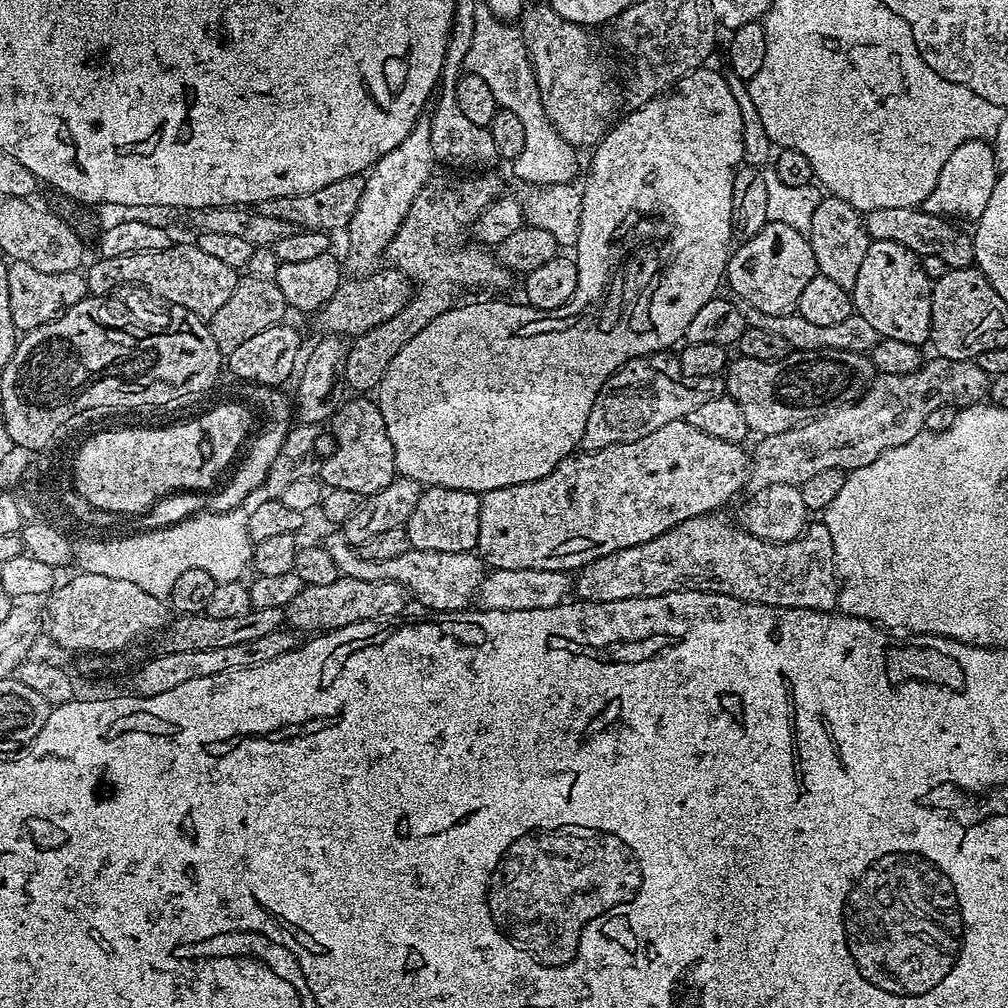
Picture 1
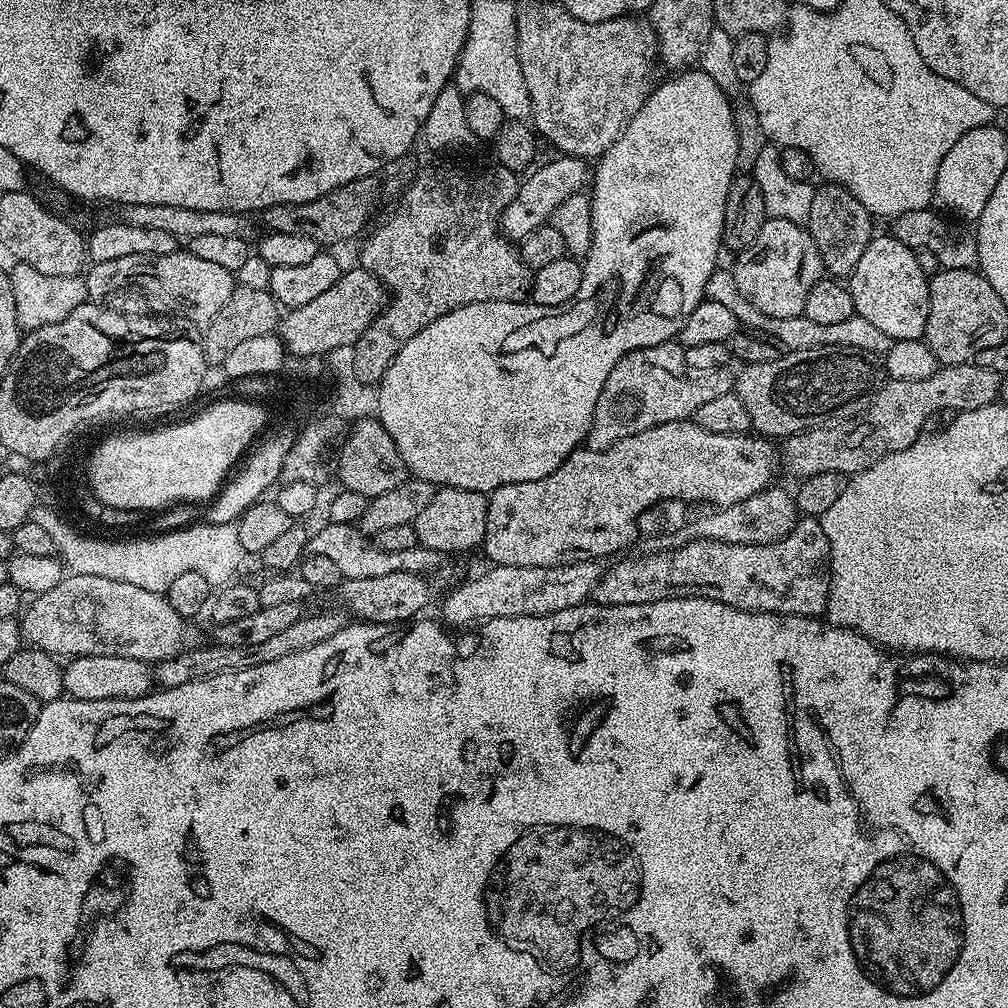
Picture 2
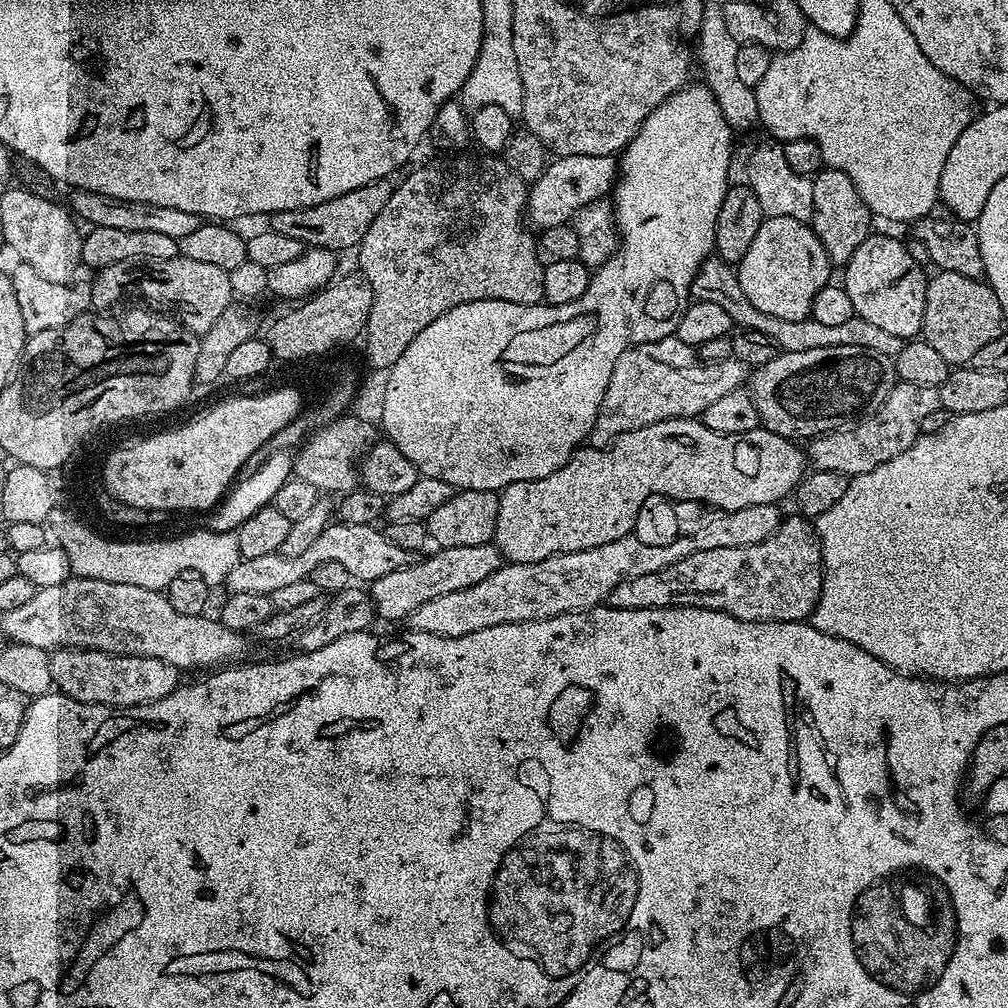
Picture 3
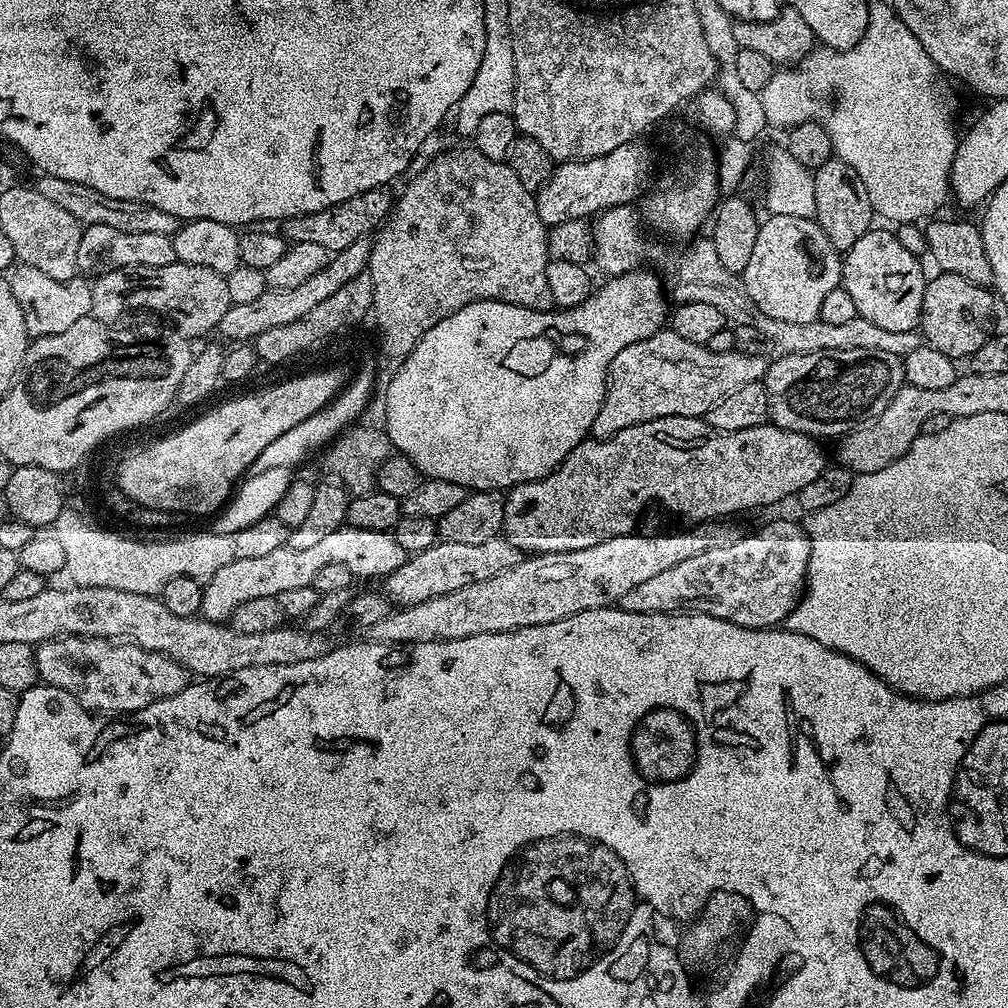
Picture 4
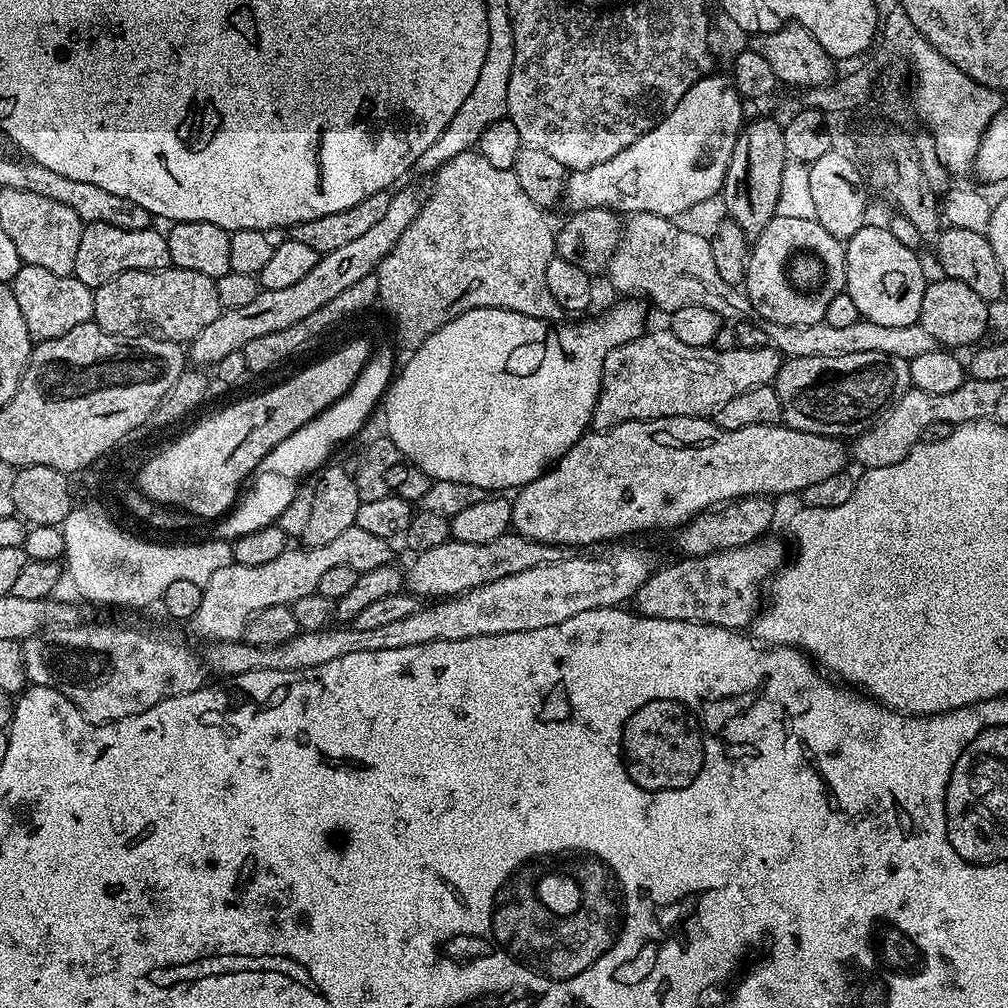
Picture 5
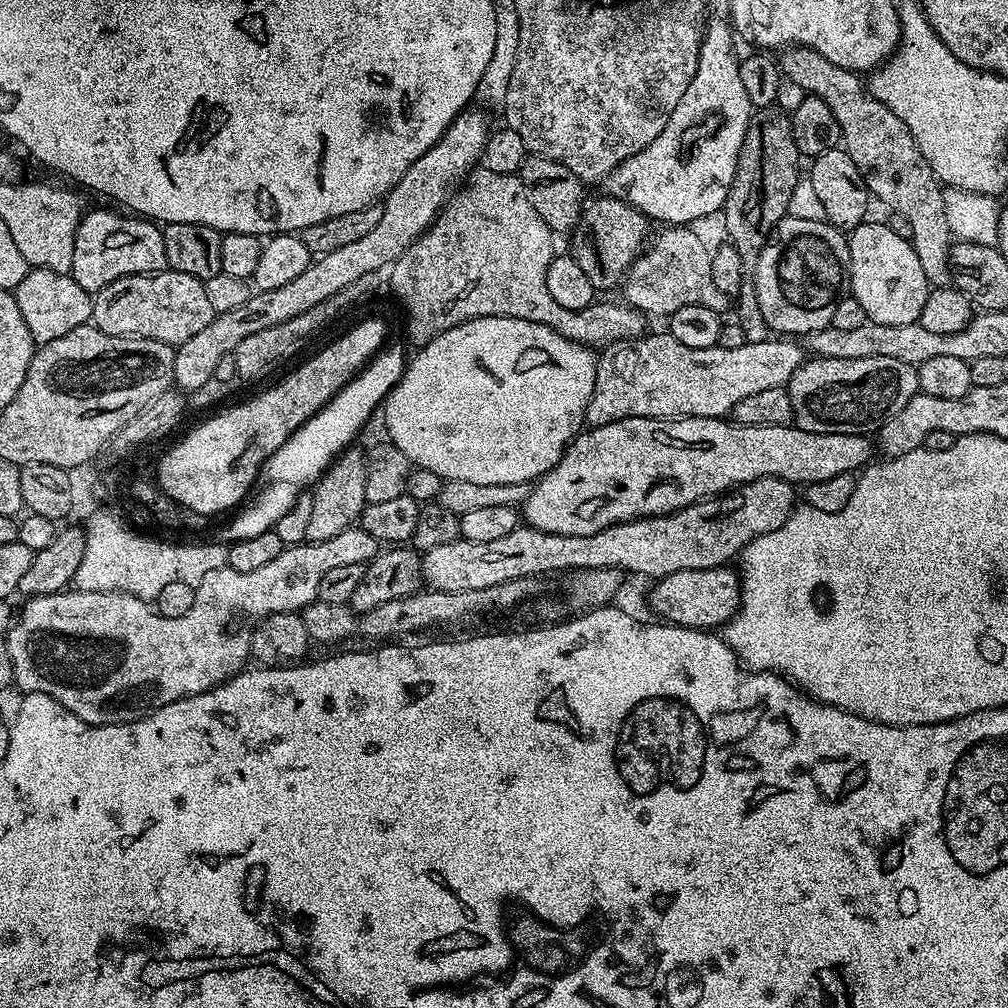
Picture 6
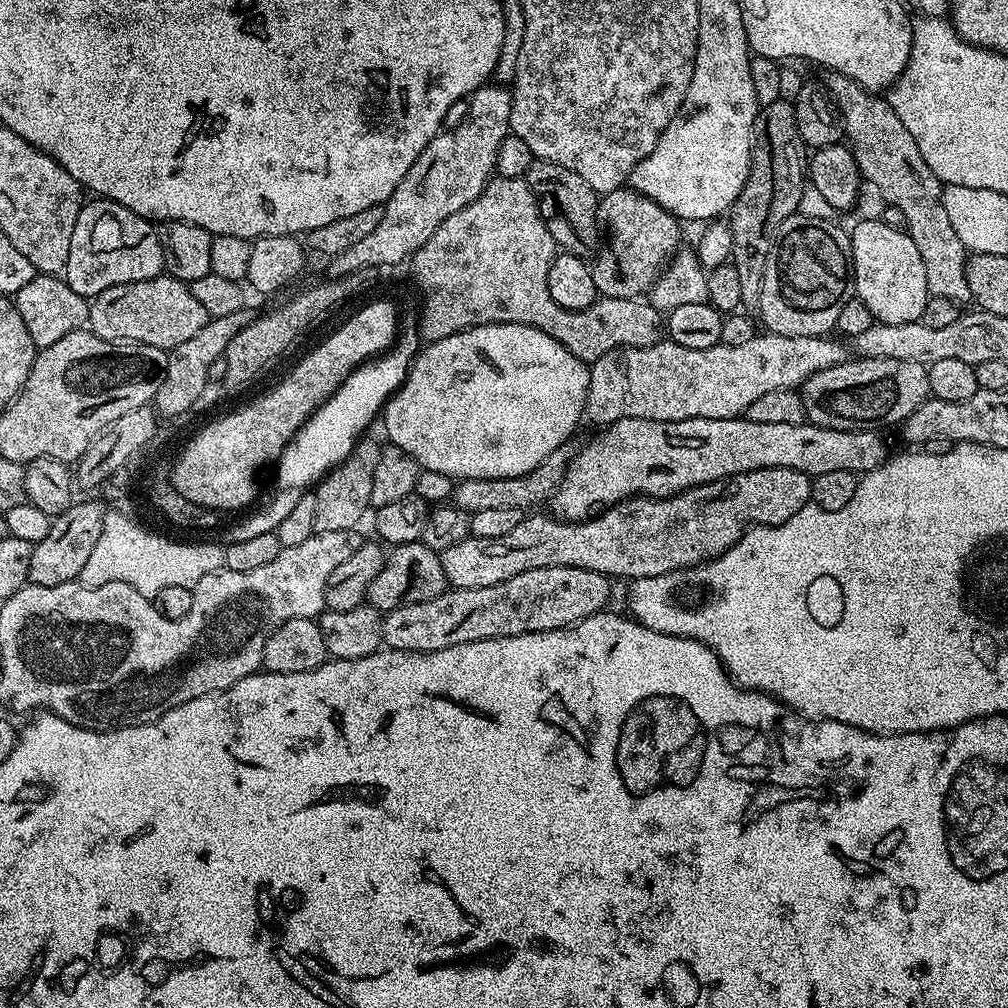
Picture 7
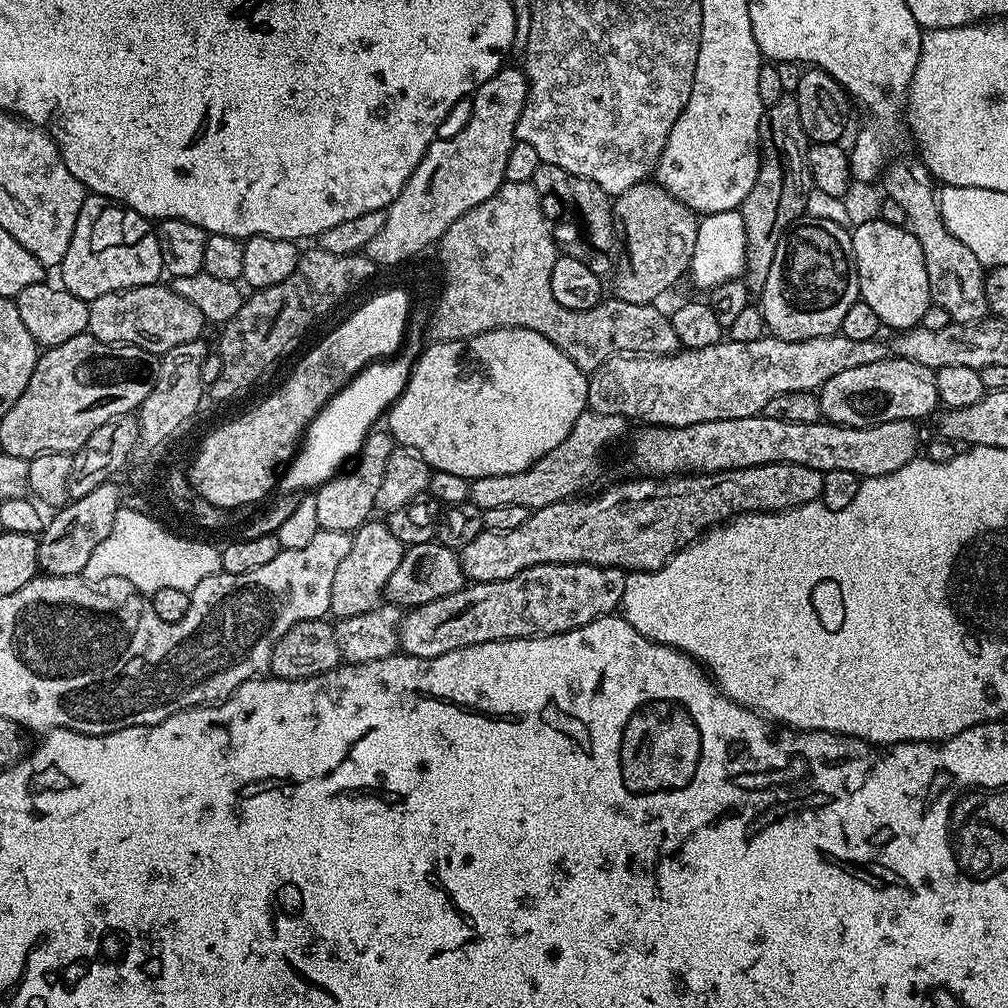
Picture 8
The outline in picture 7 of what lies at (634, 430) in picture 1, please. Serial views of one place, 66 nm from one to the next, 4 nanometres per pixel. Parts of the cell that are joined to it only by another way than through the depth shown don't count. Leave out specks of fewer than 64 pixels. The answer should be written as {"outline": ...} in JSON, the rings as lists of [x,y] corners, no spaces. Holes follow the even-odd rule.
{"outline":[[[755,334],[750,338],[750,342],[743,343],[742,346],[726,346],[722,343],[714,345],[706,350],[686,350],[686,346],[678,346],[673,340],[661,338],[656,344],[651,344],[645,348],[616,348],[612,352],[602,354],[602,358],[591,361],[588,373],[590,374],[590,386],[588,387],[588,397],[584,411],[587,419],[593,420],[596,426],[607,426],[618,422],[622,418],[646,418],[647,420],[661,420],[662,422],[674,422],[675,420],[685,420],[686,418],[730,418],[735,420],[743,417],[747,413],[750,402],[762,398],[762,394],[769,393],[770,390],[782,390],[783,388],[799,389],[804,381],[810,379],[818,370],[826,370],[830,366],[845,364],[850,358],[847,347],[840,344],[831,344],[828,336],[773,336],[771,334]]]}

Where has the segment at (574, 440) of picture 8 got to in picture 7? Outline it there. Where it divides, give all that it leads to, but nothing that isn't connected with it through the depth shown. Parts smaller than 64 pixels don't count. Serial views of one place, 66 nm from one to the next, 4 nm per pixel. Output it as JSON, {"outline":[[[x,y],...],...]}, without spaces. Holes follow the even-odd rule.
{"outline":[[[566,443],[550,458],[546,458],[530,474],[522,474],[518,478],[470,478],[459,481],[452,489],[451,503],[456,507],[473,513],[478,510],[495,510],[504,508],[506,510],[518,510],[527,513],[536,510],[540,503],[551,501],[553,494],[558,490],[562,478],[568,469],[568,463],[572,461],[574,448],[571,443]]]}

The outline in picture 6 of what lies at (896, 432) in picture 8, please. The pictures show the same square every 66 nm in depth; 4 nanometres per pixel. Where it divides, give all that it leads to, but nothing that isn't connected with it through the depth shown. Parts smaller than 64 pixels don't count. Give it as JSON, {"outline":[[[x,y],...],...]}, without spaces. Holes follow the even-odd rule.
{"outline":[[[682,416],[679,418],[673,418],[670,420],[655,420],[654,418],[622,418],[618,422],[610,422],[606,426],[598,426],[597,428],[588,428],[587,430],[581,431],[580,435],[575,436],[572,439],[571,444],[569,444],[568,449],[564,451],[564,456],[558,461],[558,463],[551,468],[551,470],[541,476],[540,479],[531,487],[531,490],[528,493],[528,497],[524,499],[522,505],[522,520],[527,527],[537,528],[542,530],[546,534],[570,534],[571,536],[585,536],[586,534],[598,534],[598,530],[606,530],[610,526],[615,524],[621,524],[627,520],[641,520],[644,516],[669,516],[671,512],[676,512],[679,508],[685,508],[691,504],[696,503],[698,500],[703,500],[710,496],[719,496],[731,489],[738,488],[742,484],[749,484],[754,482],[758,478],[782,478],[783,480],[788,480],[794,486],[807,486],[813,484],[814,482],[822,482],[826,478],[834,478],[834,474],[846,474],[847,472],[855,473],[857,470],[863,469],[865,465],[873,459],[872,448],[874,452],[874,444],[872,444],[867,435],[859,436],[858,434],[814,434],[810,430],[802,430],[797,428],[792,424],[783,424],[782,426],[742,426],[737,424],[728,418],[721,418],[719,416]]]}

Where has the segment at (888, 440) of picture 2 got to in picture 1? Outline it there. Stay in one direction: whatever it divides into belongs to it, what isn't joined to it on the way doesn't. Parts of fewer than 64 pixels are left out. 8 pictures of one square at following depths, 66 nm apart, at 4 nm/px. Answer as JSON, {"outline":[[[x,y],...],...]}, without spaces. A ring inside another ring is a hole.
{"outline":[[[932,358],[932,361],[921,363],[916,372],[906,374],[877,375],[868,385],[867,392],[854,404],[846,404],[842,408],[835,408],[820,416],[816,420],[810,420],[807,424],[800,424],[797,428],[786,430],[782,434],[765,436],[759,441],[760,445],[754,452],[754,463],[750,468],[750,480],[753,485],[765,484],[794,484],[799,486],[806,482],[818,470],[827,468],[842,468],[851,470],[870,466],[878,454],[886,454],[894,446],[902,446],[910,442],[923,429],[926,416],[933,413],[940,406],[953,404],[956,408],[969,408],[971,404],[979,404],[988,396],[990,377],[982,366],[978,366],[973,360],[948,361]]]}

